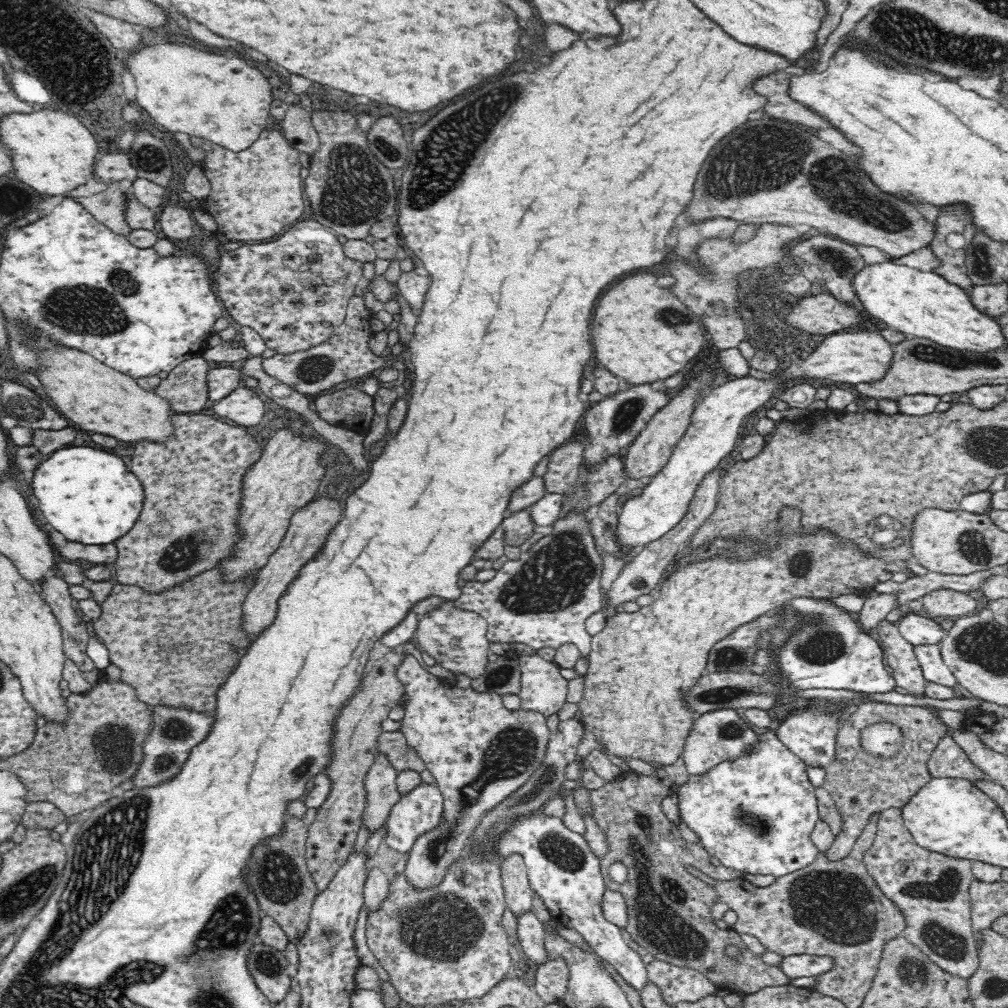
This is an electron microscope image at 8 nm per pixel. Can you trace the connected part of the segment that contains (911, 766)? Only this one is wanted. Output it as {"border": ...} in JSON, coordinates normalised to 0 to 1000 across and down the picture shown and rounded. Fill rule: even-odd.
{"border":[[[855,696],[846,708],[837,712],[830,724],[828,752],[818,762],[816,778],[834,812],[834,822],[828,828],[825,839],[818,844],[821,852],[839,851],[865,810],[881,802],[897,802],[905,790],[925,774],[921,765],[921,753],[938,730],[942,729],[941,724],[942,721],[937,715],[914,700]],[[877,715],[887,717],[895,723],[898,731],[895,748],[885,754],[865,753],[853,741],[853,725],[863,717]]]}

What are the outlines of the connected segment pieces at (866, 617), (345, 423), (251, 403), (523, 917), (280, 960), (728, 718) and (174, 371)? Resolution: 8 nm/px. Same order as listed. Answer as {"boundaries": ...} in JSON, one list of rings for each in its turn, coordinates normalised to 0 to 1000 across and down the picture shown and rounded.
{"boundaries":[[[[867,583],[858,587],[857,603],[850,614],[855,625],[866,628],[884,605],[892,603],[891,588],[871,587]]],[[[351,383],[320,392],[311,399],[313,412],[325,421],[363,433],[372,413],[371,394]]],[[[242,383],[229,387],[225,392],[222,392],[218,397],[216,397],[216,399],[213,399],[209,406],[221,416],[231,417],[239,424],[254,423],[254,421],[258,421],[258,417],[260,417],[264,409],[262,401],[256,394],[255,390],[250,388],[250,385]]],[[[527,903],[513,909],[513,933],[516,935],[516,943],[533,957],[543,953],[540,919]]],[[[262,936],[251,937],[244,949],[246,964],[252,976],[268,991],[277,995],[287,983],[288,968],[284,965],[284,949],[278,941]]],[[[728,702],[708,703],[690,711],[686,718],[685,730],[681,732],[677,747],[682,765],[687,768],[696,768],[713,756],[734,750],[752,732],[744,722],[745,718],[740,718]]],[[[200,352],[182,357],[170,365],[163,376],[158,376],[151,388],[168,399],[168,406],[172,410],[197,410],[203,407],[202,403],[207,396],[203,380],[206,366],[206,358]]]]}

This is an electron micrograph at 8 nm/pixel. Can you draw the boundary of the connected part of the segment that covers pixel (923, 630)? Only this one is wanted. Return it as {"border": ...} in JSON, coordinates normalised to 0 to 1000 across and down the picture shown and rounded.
{"border":[[[902,609],[890,620],[894,631],[907,641],[932,640],[938,629],[932,614],[920,613],[918,609]]]}

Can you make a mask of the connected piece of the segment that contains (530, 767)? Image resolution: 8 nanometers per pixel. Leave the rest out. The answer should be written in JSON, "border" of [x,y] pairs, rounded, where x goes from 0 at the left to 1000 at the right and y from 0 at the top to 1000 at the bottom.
{"border":[[[403,650],[395,663],[394,671],[402,685],[402,694],[399,698],[402,710],[397,724],[403,730],[407,741],[421,754],[422,762],[429,767],[439,790],[436,816],[415,829],[406,844],[402,859],[401,865],[405,872],[417,883],[438,875],[442,860],[457,848],[463,831],[477,815],[477,812],[498,793],[513,785],[539,757],[546,724],[542,719],[542,709],[518,701],[506,704],[502,702],[494,688],[448,681],[442,675],[437,675],[423,667],[409,651]]]}

